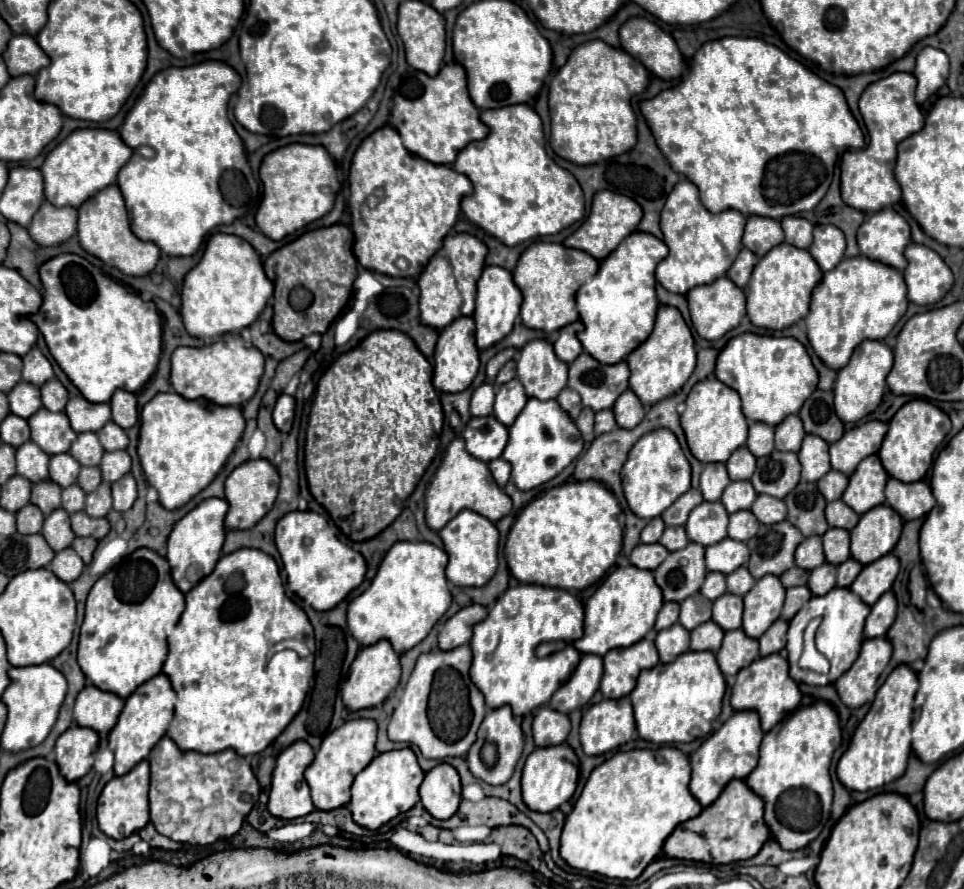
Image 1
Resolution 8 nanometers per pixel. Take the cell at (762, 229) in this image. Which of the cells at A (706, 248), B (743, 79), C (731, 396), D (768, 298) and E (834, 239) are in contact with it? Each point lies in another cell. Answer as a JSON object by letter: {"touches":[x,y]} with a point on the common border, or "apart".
{"A":{"touches":[743,232]},"B":{"touches":[763,216]},"C":"apart","D":{"touches":[770,250]},"E":"apart"}

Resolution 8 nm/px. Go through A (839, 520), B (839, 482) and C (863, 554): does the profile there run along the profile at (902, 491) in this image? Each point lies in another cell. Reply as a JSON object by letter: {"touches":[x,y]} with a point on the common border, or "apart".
{"A":"apart","B":"apart","C":{"touches":[895,511]}}

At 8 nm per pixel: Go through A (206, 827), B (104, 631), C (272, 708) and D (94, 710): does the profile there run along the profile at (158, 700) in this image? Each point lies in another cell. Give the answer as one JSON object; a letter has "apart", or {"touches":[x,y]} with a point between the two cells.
{"A":{"touches":[154,746]},"B":{"touches":[143,683]},"C":{"touches":[175,700]},"D":{"touches":[117,719]}}

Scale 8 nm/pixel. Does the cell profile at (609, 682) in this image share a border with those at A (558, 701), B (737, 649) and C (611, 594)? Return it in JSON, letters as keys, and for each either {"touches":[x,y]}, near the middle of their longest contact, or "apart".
{"A":{"touches":[602,672]},"B":"apart","C":{"touches":[625,647]}}

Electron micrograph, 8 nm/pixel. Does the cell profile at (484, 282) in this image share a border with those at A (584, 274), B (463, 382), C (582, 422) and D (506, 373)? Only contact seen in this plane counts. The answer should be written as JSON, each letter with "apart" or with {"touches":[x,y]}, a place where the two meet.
{"A":{"touches":[521,294]},"B":{"touches":[474,334]},"C":"apart","D":"apart"}

